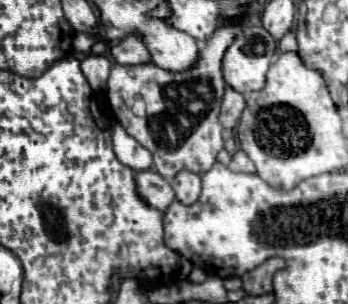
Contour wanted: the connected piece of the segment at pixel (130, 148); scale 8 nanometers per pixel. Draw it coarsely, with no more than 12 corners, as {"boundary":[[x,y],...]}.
{"boundary":[[118,122],[116,158],[136,172],[152,168],[152,154]]}

